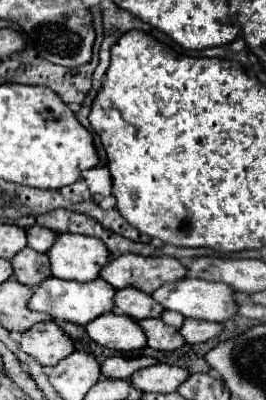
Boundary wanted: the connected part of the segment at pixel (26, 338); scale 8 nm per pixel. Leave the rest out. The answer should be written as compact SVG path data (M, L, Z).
M38 322L22 334L20 350L42 366L54 366L74 352L74 344L54 322Z

